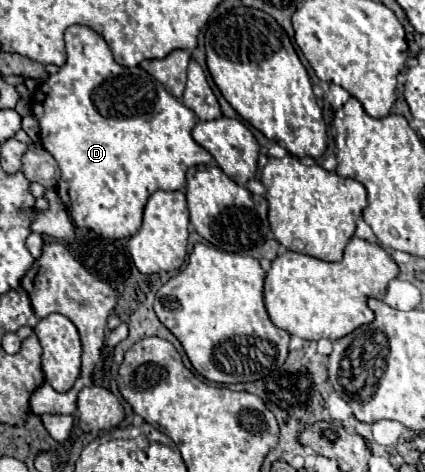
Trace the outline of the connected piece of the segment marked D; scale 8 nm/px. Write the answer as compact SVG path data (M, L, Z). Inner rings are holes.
M70 26L64 32L64 42L66 42L66 54L68 60L64 66L60 66L60 70L52 76L48 76L48 80L44 84L40 84L40 88L34 92L32 98L32 114L38 120L40 126L40 140L42 146L54 156L54 160L58 162L60 168L60 180L58 180L58 196L64 202L72 222L82 228L82 230L90 230L100 238L106 240L120 240L120 238L130 238L138 232L140 224L142 224L142 210L146 206L146 200L152 192L156 190L180 190L186 186L186 170L190 166L200 166L200 164L214 164L214 158L208 150L204 150L200 144L194 142L194 138L190 136L194 124L196 124L196 116L190 108L186 108L178 98L174 98L170 92L166 92L166 88L162 84L158 84L158 80L154 76L150 76L146 70L142 68L134 68L128 70L126 66L120 66L114 62L112 52L108 48L108 44L104 42L104 38L100 34L96 34L92 28L88 26Z

